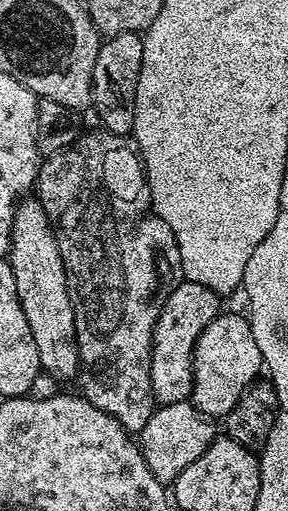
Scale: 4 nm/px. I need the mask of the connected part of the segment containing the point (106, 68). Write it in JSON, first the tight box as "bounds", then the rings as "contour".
{"bounds":[93,32,143,136],"contour":[[[124,32],[118,36],[108,37],[102,43],[93,75],[93,103],[97,108],[97,116],[101,119],[100,127],[106,132],[113,132],[116,136],[129,136],[135,122],[135,90],[139,82],[139,70],[143,66],[143,39],[136,32]]]}

